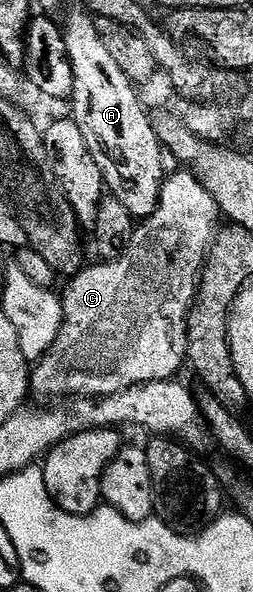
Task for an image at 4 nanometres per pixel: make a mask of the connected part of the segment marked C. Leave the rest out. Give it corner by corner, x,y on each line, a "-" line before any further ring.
182,172
186,174
174,174
165,179
162,184
162,191
160,192
160,200
158,201
158,207
154,209
152,213
150,213
150,217
145,219
135,229
134,235
132,236
132,244
128,249
126,249
126,253
122,255
122,257
117,258
114,262
102,262
101,264
97,264
98,266
94,266
91,268
84,268
81,270
79,274
73,275
69,279
70,282
66,286
66,291
61,291
60,297
62,300
62,327
60,328
60,332
56,336
56,340
52,344
52,348
46,353
45,356
39,361
32,370
30,375
30,389
36,395
38,394
78,394
74,396
81,396
86,400
97,400
100,398
111,398
114,394
123,393
125,390
131,390
133,386
146,386
149,382
169,382
171,379
175,377
174,374
177,372
181,366
184,366
186,362
186,345
188,344
188,320
190,319
190,310
194,306
194,297
198,295
198,284
202,281
202,269
206,266
206,255
210,253
210,245
214,243
214,237
217,236
220,229
220,211
218,205
216,204
216,200
212,197
212,195
208,192
206,188
204,188
201,180
199,180
192,172

